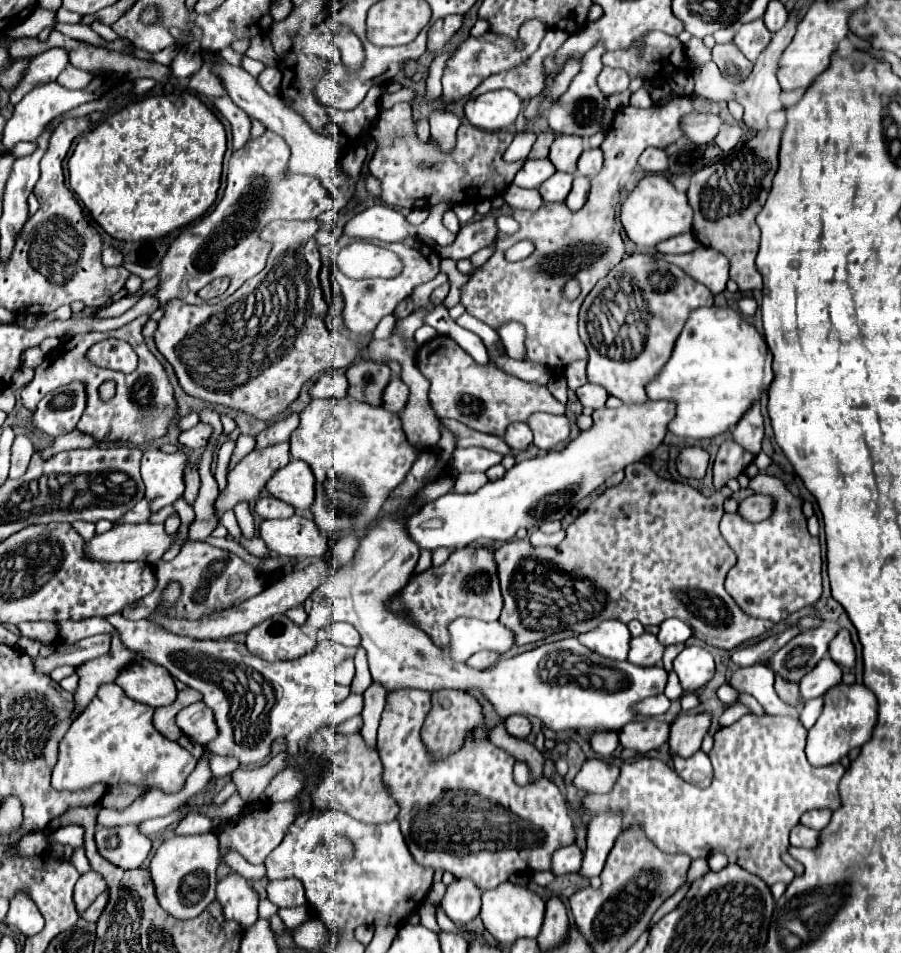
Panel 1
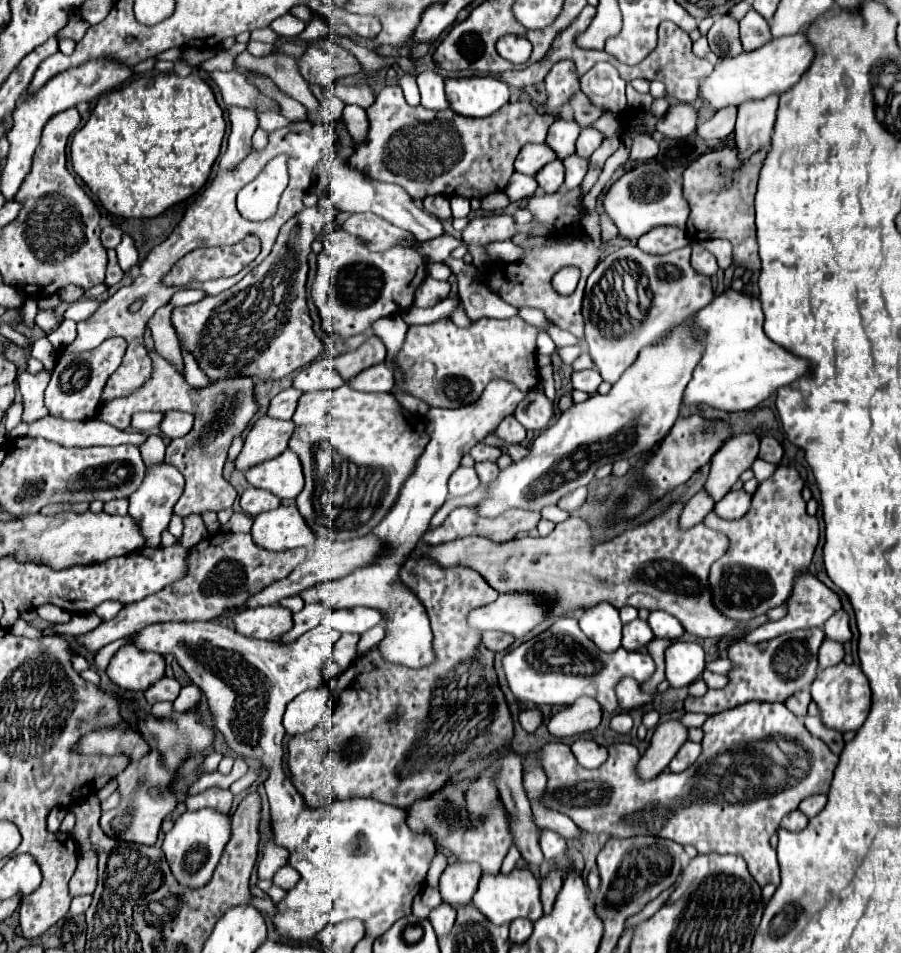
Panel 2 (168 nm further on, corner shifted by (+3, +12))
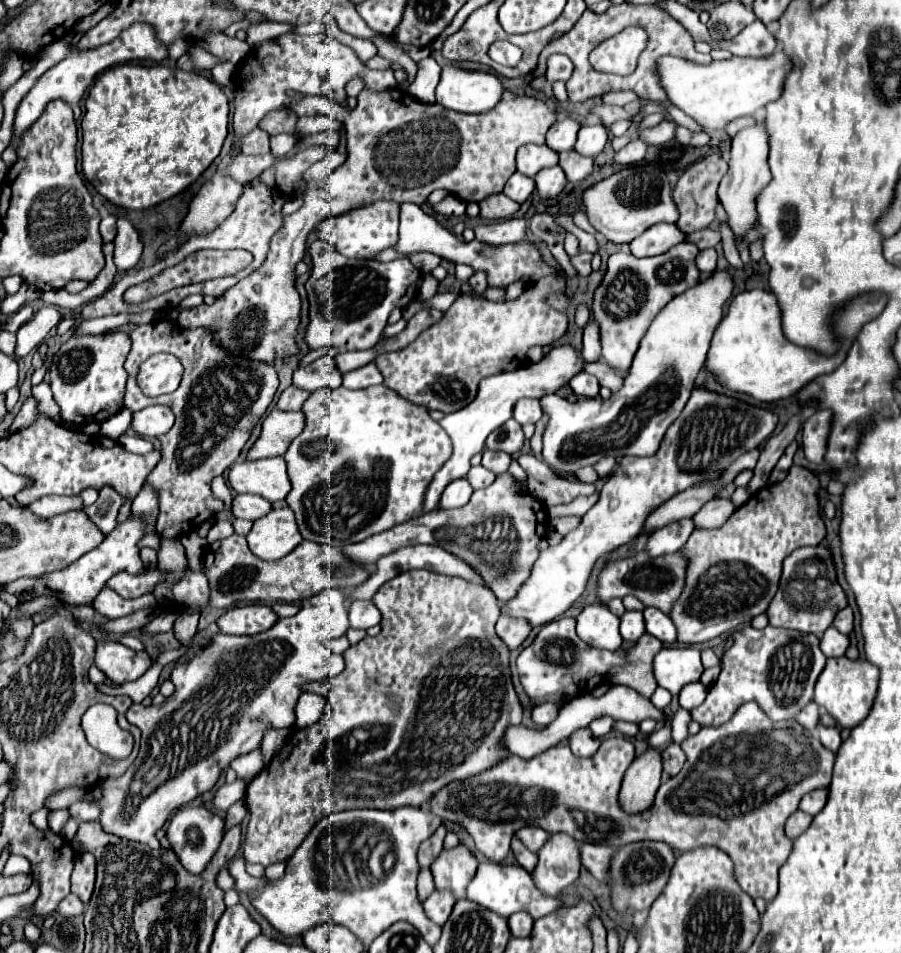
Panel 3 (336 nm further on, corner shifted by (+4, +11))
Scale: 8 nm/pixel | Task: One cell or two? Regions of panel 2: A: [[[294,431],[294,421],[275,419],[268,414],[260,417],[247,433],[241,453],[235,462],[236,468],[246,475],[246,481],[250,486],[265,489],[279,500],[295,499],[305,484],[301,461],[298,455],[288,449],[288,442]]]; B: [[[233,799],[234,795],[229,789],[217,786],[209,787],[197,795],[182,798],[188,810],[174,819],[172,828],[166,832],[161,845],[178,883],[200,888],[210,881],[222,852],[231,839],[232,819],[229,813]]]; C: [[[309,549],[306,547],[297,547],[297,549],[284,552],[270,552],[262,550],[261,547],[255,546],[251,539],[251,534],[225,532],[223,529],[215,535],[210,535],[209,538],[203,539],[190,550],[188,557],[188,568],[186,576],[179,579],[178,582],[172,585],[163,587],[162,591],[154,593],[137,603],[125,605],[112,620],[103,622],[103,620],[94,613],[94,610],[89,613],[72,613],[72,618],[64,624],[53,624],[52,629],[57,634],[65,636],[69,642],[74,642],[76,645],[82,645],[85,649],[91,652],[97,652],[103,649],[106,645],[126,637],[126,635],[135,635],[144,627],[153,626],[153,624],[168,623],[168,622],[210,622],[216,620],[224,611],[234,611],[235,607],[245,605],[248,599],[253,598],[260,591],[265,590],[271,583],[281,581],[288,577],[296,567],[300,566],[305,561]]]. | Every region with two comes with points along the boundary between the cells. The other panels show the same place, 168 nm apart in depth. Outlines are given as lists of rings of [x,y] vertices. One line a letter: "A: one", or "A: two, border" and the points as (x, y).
A: two, border (288, 449), (276, 456), (253, 464), (245, 472)
B: two, border (188, 810), (209, 807), (228, 814)
C: two, border (103, 622), (80, 634), (74, 641)

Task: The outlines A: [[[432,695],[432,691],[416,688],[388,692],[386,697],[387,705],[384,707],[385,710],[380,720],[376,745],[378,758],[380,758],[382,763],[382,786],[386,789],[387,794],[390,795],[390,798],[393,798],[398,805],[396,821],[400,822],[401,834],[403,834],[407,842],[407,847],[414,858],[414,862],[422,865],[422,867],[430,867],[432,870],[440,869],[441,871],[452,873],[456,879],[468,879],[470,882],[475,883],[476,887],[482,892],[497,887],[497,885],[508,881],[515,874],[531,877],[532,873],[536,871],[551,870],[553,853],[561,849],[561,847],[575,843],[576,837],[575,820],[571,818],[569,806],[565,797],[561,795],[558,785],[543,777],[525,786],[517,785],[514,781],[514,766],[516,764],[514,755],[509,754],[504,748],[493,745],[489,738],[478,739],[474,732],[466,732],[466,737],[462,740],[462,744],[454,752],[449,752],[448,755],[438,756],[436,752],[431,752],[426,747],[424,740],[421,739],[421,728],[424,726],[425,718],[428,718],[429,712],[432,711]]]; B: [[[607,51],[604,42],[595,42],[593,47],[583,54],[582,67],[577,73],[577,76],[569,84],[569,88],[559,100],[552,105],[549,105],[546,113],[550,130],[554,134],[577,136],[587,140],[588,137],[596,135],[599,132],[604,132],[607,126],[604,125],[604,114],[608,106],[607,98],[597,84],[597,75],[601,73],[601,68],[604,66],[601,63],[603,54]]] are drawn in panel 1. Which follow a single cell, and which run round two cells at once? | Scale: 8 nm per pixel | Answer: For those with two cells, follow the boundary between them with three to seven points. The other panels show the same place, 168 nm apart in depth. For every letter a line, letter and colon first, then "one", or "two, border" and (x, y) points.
A: one
B: one

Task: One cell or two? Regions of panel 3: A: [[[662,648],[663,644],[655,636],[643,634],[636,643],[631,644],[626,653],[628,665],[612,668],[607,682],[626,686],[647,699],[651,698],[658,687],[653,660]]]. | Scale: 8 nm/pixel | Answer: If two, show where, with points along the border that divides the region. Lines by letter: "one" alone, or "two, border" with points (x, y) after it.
A: one

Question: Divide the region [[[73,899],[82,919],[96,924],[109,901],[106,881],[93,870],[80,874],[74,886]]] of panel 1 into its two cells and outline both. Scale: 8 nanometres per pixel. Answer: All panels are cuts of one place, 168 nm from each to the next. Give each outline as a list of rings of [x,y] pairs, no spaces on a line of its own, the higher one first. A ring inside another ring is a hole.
[[[89,870],[80,874],[74,886],[73,899],[77,912],[82,915],[84,911],[95,902],[98,895],[108,890],[106,881],[95,871]]]
[[[108,890],[100,893],[95,899],[95,902],[92,903],[85,911],[82,913],[81,917],[83,920],[87,920],[88,922],[97,923],[97,920],[100,919],[103,911],[105,911],[105,907],[109,901],[109,892]]]

